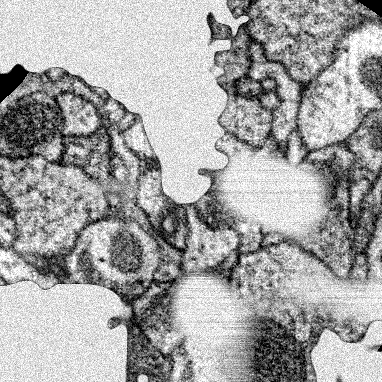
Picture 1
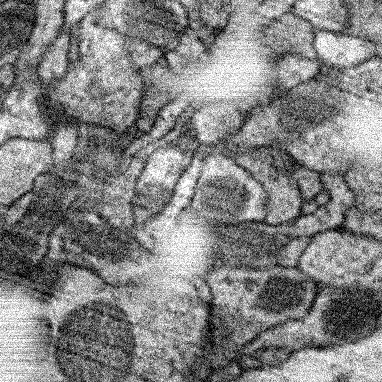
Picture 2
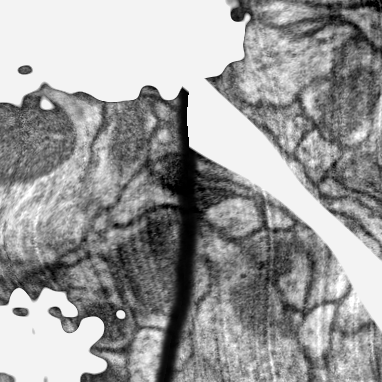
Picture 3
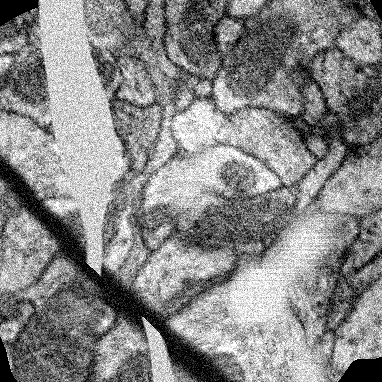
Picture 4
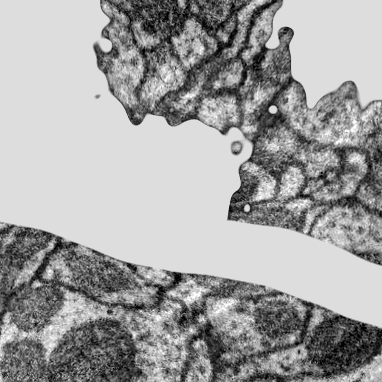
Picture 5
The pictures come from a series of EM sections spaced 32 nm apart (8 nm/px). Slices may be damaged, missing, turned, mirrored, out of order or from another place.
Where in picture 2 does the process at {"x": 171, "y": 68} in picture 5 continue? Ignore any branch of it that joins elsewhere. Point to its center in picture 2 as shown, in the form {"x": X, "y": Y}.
{"x": 161, "y": 84}

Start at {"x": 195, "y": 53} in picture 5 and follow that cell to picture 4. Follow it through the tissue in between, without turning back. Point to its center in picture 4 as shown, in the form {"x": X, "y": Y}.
{"x": 139, "y": 89}

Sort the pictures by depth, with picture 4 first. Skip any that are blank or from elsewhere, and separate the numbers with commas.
4, 1, 2, 3, 5

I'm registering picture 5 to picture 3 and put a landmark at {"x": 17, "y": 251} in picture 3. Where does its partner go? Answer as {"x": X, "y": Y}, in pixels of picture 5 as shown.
{"x": 184, "y": 352}

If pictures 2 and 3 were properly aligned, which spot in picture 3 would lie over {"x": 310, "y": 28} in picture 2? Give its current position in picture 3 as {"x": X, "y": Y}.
{"x": 339, "y": 296}

